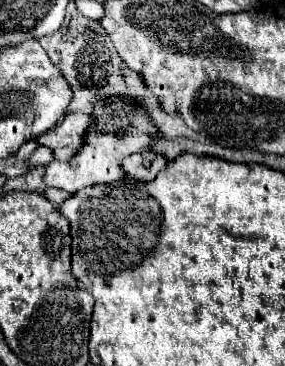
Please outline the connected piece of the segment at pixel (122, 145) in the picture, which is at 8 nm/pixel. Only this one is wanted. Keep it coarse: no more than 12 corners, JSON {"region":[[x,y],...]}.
{"region":[[131,99],[93,105],[71,161],[51,161],[45,183],[77,193],[125,177],[121,159],[151,151],[163,133]]}

